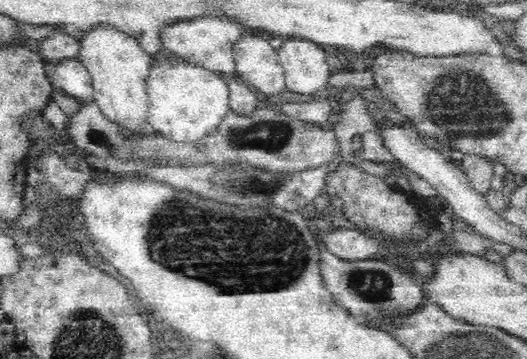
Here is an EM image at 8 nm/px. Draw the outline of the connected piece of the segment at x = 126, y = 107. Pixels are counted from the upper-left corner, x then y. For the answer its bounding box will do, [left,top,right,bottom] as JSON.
[77,23,153,131]

